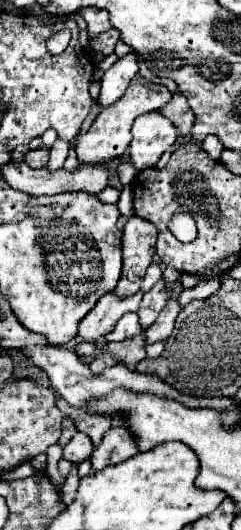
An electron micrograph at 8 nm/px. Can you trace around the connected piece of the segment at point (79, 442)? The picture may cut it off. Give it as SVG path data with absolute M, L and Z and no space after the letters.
M76 433L70 443L64 447L64 459L70 463L82 463L86 459L90 459L94 451L92 441L86 437L86 433Z

